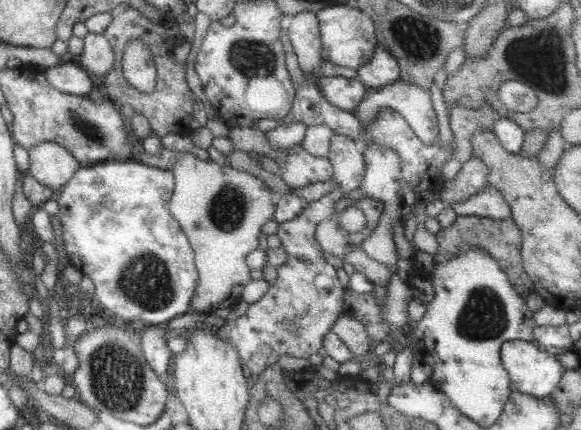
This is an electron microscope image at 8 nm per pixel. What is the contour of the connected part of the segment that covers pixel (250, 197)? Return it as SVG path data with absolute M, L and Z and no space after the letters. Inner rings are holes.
M162 148L159 154L143 154L136 156L143 165L149 165L171 172L174 179L174 188L168 201L169 213L179 224L181 231L186 235L194 255L194 265L198 273L198 280L191 297L190 305L200 313L212 313L215 309L230 309L241 300L243 287L250 280L250 269L245 265L245 257L258 247L257 237L261 233L260 227L273 217L271 189L261 179L228 164L220 165L211 159L195 157L195 155Z

